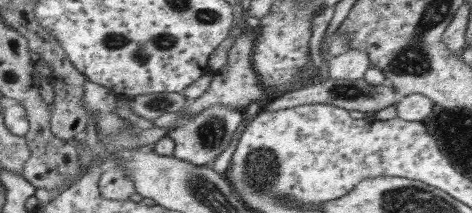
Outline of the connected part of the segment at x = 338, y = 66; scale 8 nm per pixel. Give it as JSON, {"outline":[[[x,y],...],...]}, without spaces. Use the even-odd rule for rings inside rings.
{"outline":[[[350,50],[329,62],[329,77],[334,79],[358,80],[365,78],[373,61],[365,50]]]}

